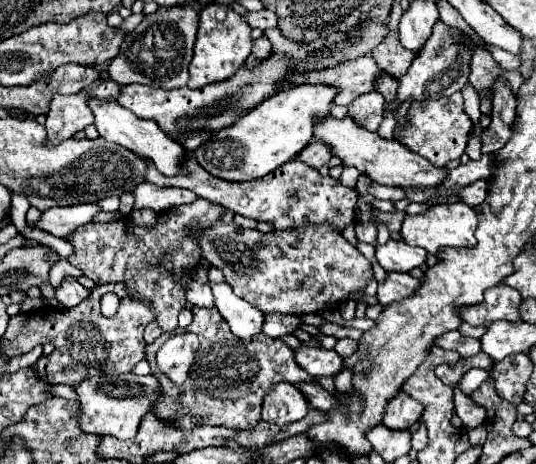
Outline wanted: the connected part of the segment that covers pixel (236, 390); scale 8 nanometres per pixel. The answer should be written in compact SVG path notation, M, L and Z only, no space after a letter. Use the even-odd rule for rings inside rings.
M193 307L193 323L185 327L185 331L195 333L199 337L199 349L195 355L195 365L189 369L187 383L181 387L175 387L173 383L156 366L156 353L163 345L165 339L157 339L155 343L147 345L145 357L151 365L151 373L161 383L163 399L159 405L155 405L155 415L159 419L177 419L177 425L185 425L189 429L191 423L197 419L207 423L225 425L231 429L251 429L261 419L261 403L267 389L271 389L277 383L315 383L317 379L313 375L307 375L297 363L293 349L287 347L281 339L271 339L267 335L259 335L253 341L241 341L231 335L227 323L223 323L223 317L219 311L213 309L201 309Z

